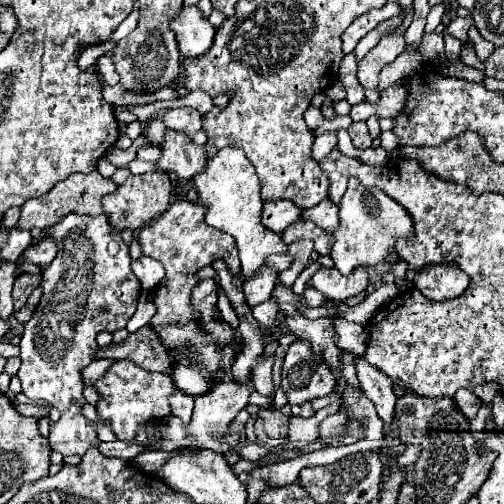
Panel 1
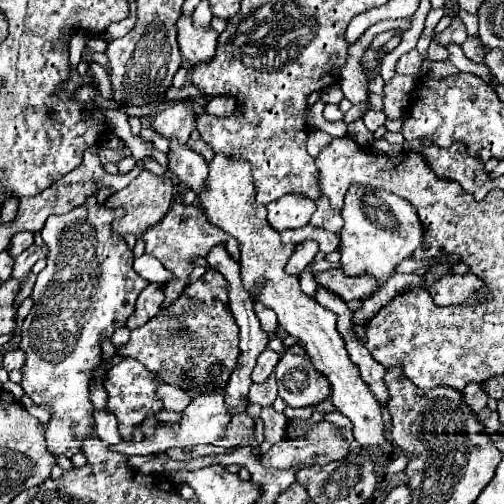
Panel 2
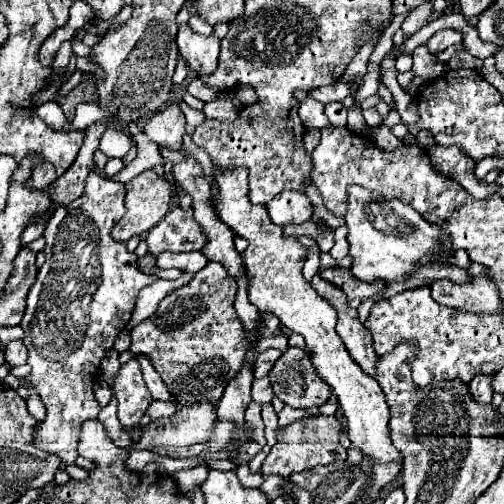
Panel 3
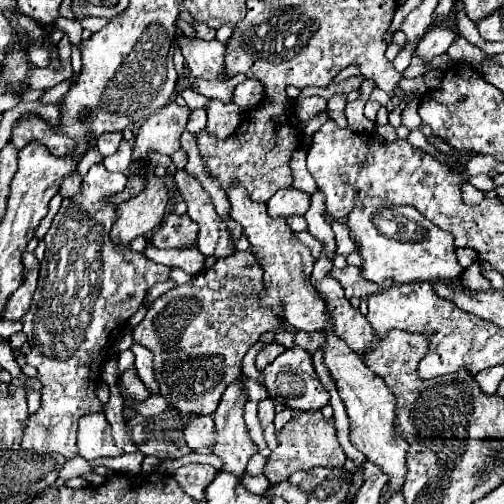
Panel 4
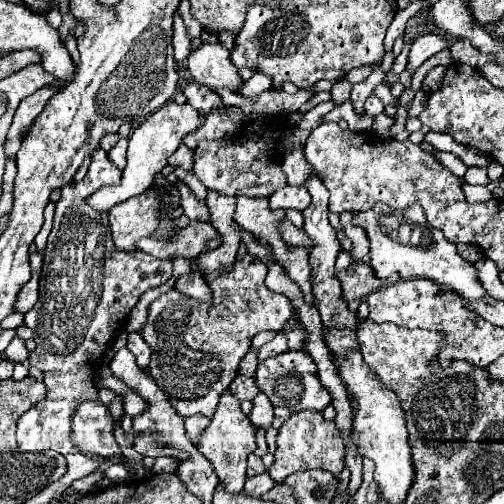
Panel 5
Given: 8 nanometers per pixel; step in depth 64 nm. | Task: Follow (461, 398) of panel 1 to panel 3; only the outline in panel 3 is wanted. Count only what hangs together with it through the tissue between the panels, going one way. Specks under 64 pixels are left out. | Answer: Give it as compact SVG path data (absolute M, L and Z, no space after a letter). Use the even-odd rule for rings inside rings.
M476 376L468 386L470 386L470 392L472 392L472 398L478 402L478 404L486 404L492 400L492 378L494 376Z

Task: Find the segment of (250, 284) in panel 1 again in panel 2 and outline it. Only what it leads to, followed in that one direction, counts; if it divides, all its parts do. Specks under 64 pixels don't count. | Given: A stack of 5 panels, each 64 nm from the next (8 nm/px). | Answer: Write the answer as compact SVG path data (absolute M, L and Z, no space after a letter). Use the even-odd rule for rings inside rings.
M174 204L158 224L150 226L142 234L142 240L146 244L146 254L152 254L154 258L158 258L164 264L164 268L172 272L172 278L164 286L162 308L168 308L168 304L172 304L172 300L180 298L180 292L184 292L184 288L190 284L190 272L194 270L194 262L198 258L206 258L208 252L214 246L224 244L226 252L234 260L239 260L240 258L240 249L237 240L234 240L232 236L228 236L226 232L222 232L220 228L208 224L204 212L198 206L194 206L194 204L192 206L188 206L188 204Z

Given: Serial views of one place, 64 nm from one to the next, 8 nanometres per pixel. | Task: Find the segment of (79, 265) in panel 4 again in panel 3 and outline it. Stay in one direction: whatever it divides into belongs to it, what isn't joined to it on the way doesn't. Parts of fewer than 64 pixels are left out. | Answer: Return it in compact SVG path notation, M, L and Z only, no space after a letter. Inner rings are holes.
M96 172L86 178L86 192L70 206L56 210L44 230L46 262L38 270L36 282L28 292L28 308L20 322L24 330L24 346L28 348L28 366L32 368L26 382L38 392L46 406L46 418L38 424L36 446L56 454L62 462L74 462L78 456L78 436L84 420L96 418L100 412L94 400L92 384L98 378L100 362L108 348L112 348L118 332L128 324L138 292L158 280L138 270L136 254L126 250L126 244L110 236L112 226L124 216L124 184L110 182Z

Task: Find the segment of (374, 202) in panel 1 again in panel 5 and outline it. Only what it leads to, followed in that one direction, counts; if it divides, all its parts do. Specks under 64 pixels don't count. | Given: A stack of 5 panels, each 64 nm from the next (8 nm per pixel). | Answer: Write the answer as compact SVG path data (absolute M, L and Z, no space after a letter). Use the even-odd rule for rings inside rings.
M374 204L364 212L356 212L354 224L360 226L370 240L370 264L380 280L386 280L392 272L398 272L402 280L428 278L468 300L488 296L476 278L476 268L460 258L456 246L444 238L442 230L436 230L428 224L418 204L408 206L404 212L388 208L386 204Z

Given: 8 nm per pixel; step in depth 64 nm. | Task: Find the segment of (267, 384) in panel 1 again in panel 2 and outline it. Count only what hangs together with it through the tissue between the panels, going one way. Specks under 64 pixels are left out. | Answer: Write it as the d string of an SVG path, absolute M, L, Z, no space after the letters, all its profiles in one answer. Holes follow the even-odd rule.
M264 350L264 352L260 354L260 358L258 358L258 364L256 364L254 370L252 370L252 382L256 382L256 384L266 382L268 376L272 374L276 362L278 362L276 352L272 352L272 350Z

